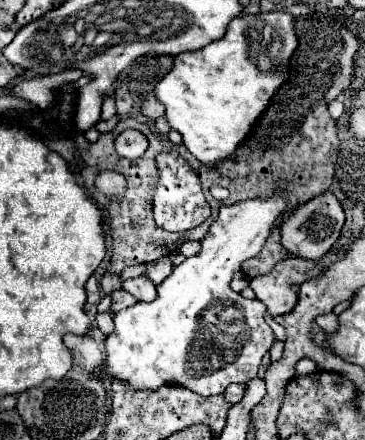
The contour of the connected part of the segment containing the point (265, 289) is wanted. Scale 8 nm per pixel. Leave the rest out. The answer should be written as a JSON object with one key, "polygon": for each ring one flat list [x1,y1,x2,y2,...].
{"polygon":[[290,256,280,260,280,264,272,268,272,272,250,280,250,288,254,290,256,298,266,304,272,316,280,316,294,308,300,284,318,276,320,272,322,264]]}

